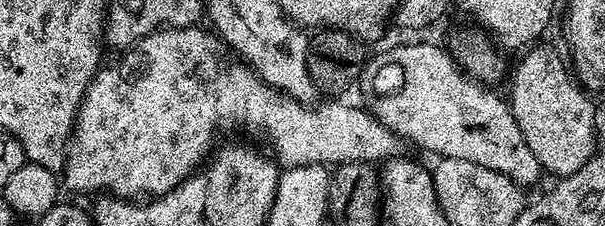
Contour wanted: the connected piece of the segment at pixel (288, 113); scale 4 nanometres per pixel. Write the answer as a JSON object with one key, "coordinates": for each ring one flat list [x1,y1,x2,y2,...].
{"coordinates":[[204,26,161,28,143,37,144,56,148,61,144,64,144,73,137,80,127,80,116,68,105,67,103,70,97,72,96,77,88,83,84,100,80,103,80,108,76,112,76,123,72,125,72,135,68,145,68,158,64,161,64,170,62,173,62,184,67,191,69,188,72,192,100,192,96,194,107,194,109,197,119,198,121,200,164,196,171,188,177,188,187,176,191,176,193,172,197,171,201,161,213,151,212,139,216,136,216,128,257,128,258,131,265,132,272,139,273,150,271,149,271,151,274,153,275,159,284,168,297,168,298,166,306,166,307,164,339,166,341,164,348,164,352,160,354,162,362,162,363,164,372,164,373,162,377,162,376,160,387,162,392,157,401,155,402,148,400,147,402,147,402,141,400,137,395,132,391,132,383,122,377,120,371,111,363,112,360,108,347,108,344,104,336,104,340,102,328,102,332,104,317,103,315,106,309,106,307,103,296,100,292,96,286,96,278,89,271,88,267,81,261,80,252,71,249,65,233,55,228,45,220,39,215,31,209,30,207,27,205,28]]}

